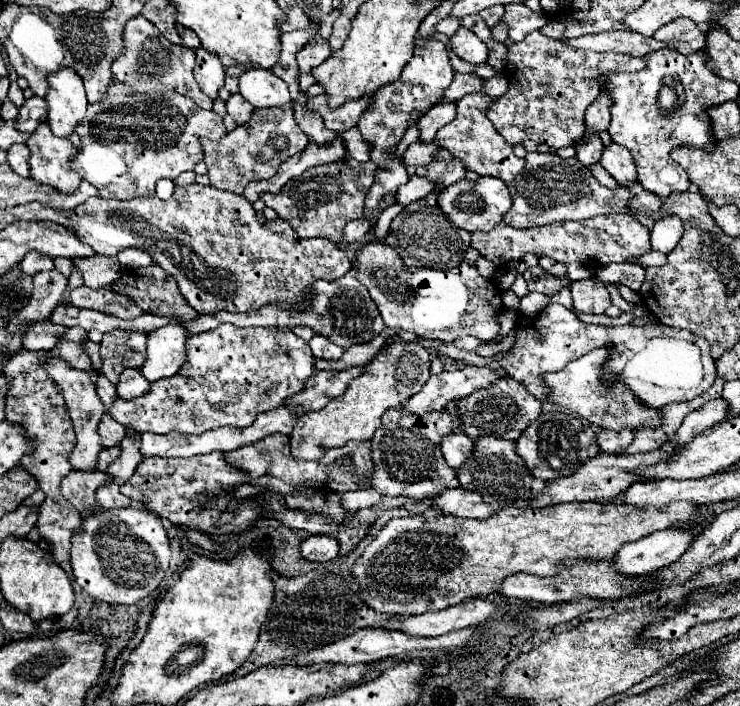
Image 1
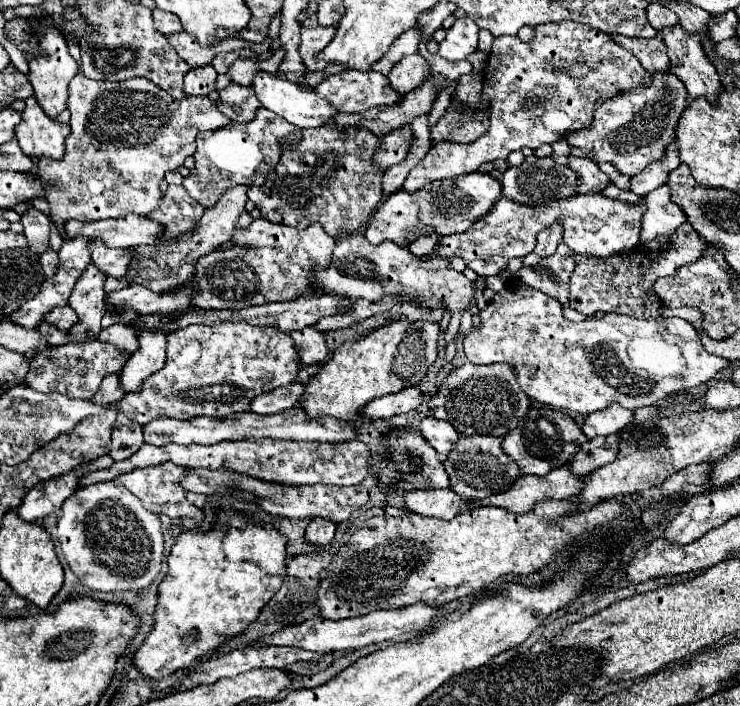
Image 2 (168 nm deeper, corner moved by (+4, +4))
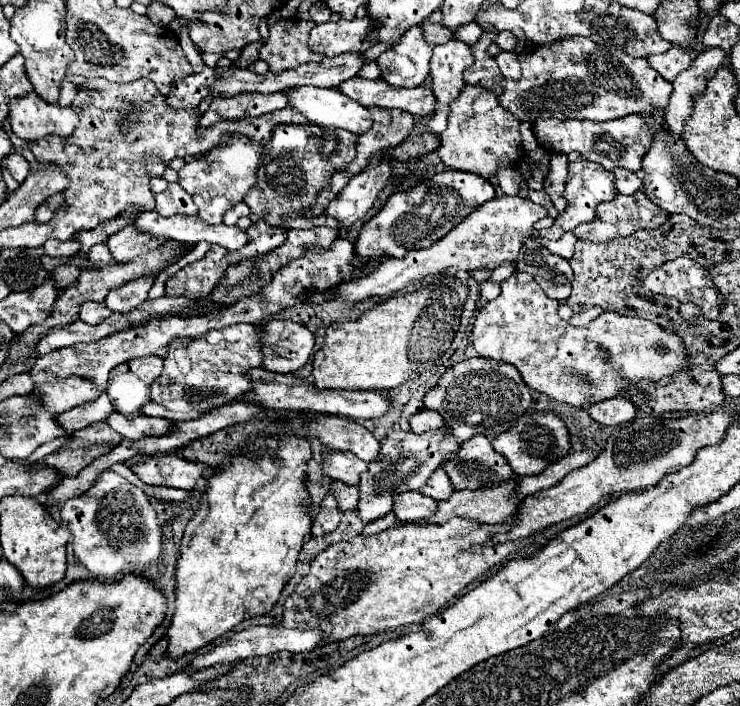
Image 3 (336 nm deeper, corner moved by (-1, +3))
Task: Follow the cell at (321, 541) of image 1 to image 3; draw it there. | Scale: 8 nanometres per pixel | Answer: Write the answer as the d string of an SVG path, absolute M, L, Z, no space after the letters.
M325 496L321 502L321 510L317 514L317 520L319 520L323 532L333 532L339 526L339 518L341 518L341 512L335 506L335 498Z

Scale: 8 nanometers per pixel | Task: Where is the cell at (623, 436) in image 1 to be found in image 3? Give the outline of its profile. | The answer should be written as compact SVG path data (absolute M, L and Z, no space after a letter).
M609 398L603 402L597 402L597 406L589 408L589 416L601 424L601 426L619 426L623 422L629 422L635 418L637 408L627 398Z

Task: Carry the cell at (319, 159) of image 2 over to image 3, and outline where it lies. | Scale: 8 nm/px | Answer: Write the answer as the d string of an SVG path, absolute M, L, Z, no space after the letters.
M289 124L289 126L277 126L273 130L271 142L267 144L267 154L265 160L267 164L263 166L265 170L259 172L259 184L249 190L245 196L245 204L251 208L253 214L263 218L269 226L281 226L285 230L289 228L311 228L311 226L329 226L333 230L339 230L341 224L333 216L319 214L319 216L309 216L313 204L317 202L317 196L325 186L331 186L331 174L345 170L353 160L355 160L355 146L357 146L357 134L351 134L347 130L339 128L327 128L315 126L315 124Z

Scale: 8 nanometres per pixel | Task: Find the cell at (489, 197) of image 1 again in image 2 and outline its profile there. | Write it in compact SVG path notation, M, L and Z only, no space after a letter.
M464 173L454 179L432 181L416 193L406 193L404 189L400 189L376 209L376 217L372 217L364 235L370 243L392 241L396 245L408 247L422 235L462 233L470 229L470 225L478 221L478 217L484 217L494 207L494 201L498 201L500 195L500 183L488 173Z

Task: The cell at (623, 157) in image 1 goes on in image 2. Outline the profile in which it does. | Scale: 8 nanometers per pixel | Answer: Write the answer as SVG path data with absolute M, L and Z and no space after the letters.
M598 163L598 167L610 177L610 181L618 187L618 189L622 189L622 191L628 191L630 189L630 177L626 177L624 173L620 173L614 165L608 165L608 163Z

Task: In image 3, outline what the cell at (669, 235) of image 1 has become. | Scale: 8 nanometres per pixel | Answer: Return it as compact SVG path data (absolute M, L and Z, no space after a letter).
M653 108L651 114L627 114L617 120L607 122L589 122L589 120L539 120L535 122L535 136L543 148L551 152L573 152L577 150L585 160L601 164L605 170L627 168L631 172L641 172L641 160L649 152L653 136L663 126L663 110Z

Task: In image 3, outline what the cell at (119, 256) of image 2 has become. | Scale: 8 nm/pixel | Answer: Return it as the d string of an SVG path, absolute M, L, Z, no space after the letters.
M129 224L107 240L107 248L117 264L127 264L137 256L159 248L163 242L165 242L163 238L151 238L149 234L139 234L135 226Z

